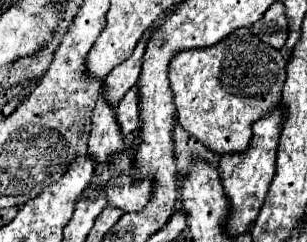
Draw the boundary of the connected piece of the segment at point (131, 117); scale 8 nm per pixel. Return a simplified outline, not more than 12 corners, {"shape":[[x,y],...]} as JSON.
{"shape":[[132,87],[116,107],[124,135],[138,129],[138,95]]}

